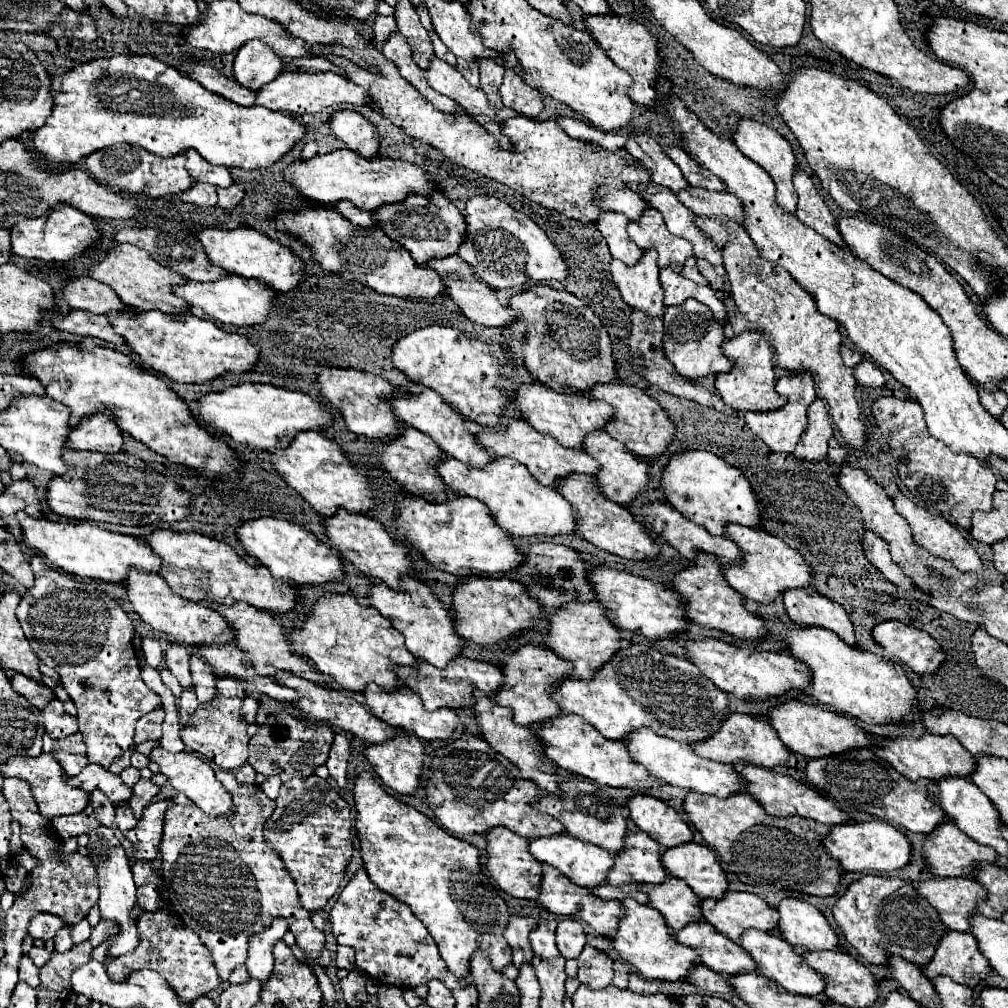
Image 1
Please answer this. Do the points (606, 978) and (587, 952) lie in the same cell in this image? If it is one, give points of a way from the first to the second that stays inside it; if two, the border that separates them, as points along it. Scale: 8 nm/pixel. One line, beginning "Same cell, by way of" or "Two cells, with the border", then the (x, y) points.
Same cell, by way of (603, 968), (593, 962)

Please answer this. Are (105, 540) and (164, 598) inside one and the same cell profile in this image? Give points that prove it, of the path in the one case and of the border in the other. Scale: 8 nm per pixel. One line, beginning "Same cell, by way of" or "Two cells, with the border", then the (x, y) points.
Two cells, with the border (123, 584), (123, 582), (126, 580), (126, 577), (128, 576), (129, 568), (138, 568), (141, 572), (158, 572)

